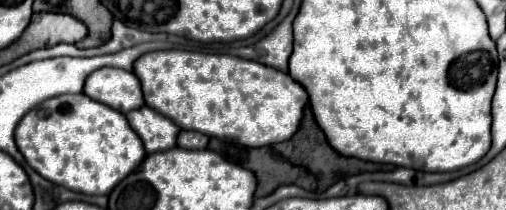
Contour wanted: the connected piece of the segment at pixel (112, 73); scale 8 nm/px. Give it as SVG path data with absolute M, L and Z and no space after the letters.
M103 67L99 71L93 71L85 81L83 93L119 113L129 113L145 105L137 75L125 69Z

